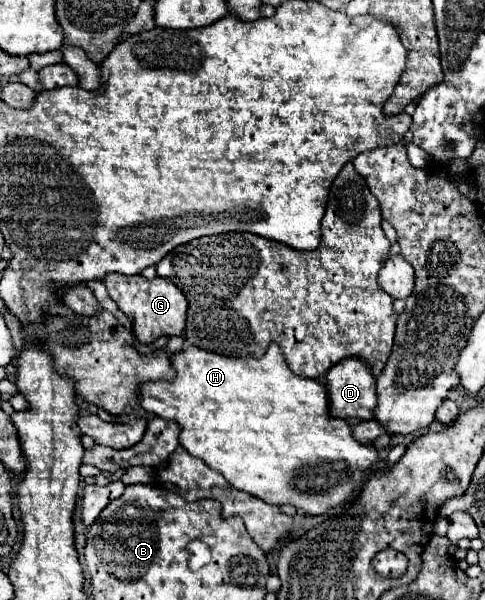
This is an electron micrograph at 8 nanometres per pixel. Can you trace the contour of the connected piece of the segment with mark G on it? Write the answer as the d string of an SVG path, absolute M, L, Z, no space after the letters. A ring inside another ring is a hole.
M108 274L102 282L106 284L110 298L134 324L134 334L142 344L152 344L162 334L168 334L168 336L182 334L186 324L188 302L180 292L180 288L176 288L176 284L158 276L154 280L146 280L142 274L134 274L134 276Z

